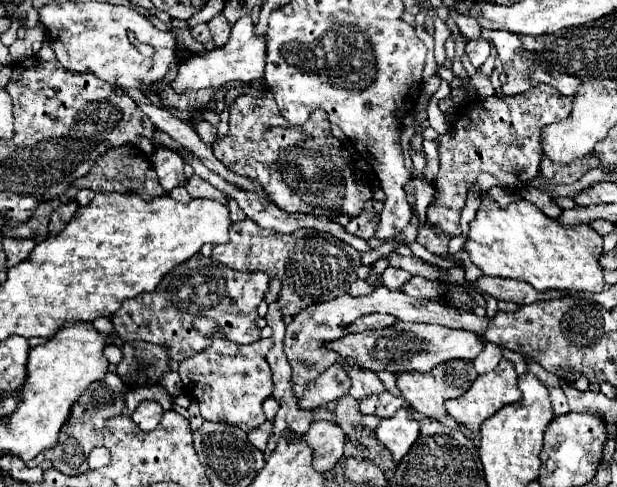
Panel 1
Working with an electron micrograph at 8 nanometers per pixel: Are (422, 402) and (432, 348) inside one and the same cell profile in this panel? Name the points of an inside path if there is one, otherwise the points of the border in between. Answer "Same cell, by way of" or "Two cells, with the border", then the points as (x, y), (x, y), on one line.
Two cells, with the border (397, 376), (408, 373), (429, 374), (430, 371), (434, 370), (434, 367), (453, 362), (456, 359), (472, 362)

